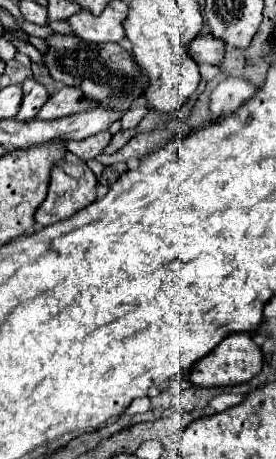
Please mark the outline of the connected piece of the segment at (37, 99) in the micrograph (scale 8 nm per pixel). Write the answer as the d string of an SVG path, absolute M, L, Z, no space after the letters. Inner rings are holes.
M26 79L24 83L22 83L22 91L24 91L24 95L22 95L22 103L20 103L20 109L18 109L18 113L16 113L16 121L30 121L30 119L34 119L36 115L38 115L38 111L42 109L42 105L46 103L46 99L48 99L48 93L46 93L46 89L40 85L40 83L36 83L34 79Z

